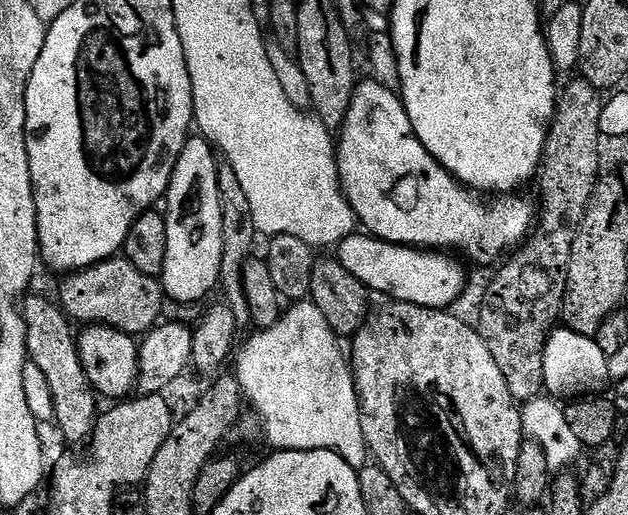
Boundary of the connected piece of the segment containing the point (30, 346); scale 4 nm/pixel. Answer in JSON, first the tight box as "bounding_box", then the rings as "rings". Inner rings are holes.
{"bounding_box":[21,297,101,443],"rings":[[[24,297],[21,303],[25,328],[27,329],[27,357],[49,380],[49,392],[53,392],[54,422],[63,431],[62,441],[86,443],[92,437],[96,419],[101,414],[100,399],[89,384],[89,376],[85,376],[85,368],[81,364],[79,343],[72,319],[63,313],[54,301],[47,298]]]}

